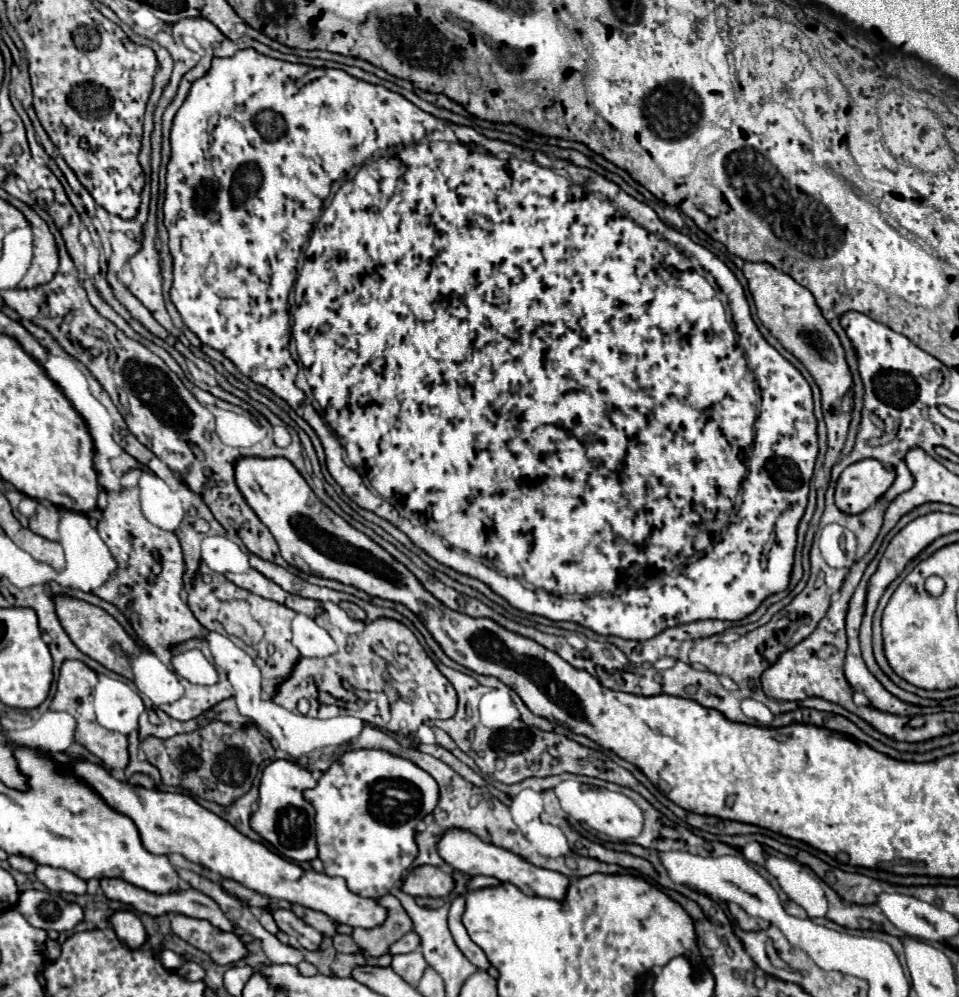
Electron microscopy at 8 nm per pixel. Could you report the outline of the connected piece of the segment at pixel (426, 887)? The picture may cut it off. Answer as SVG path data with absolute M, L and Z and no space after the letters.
M434 865L414 867L402 881L402 891L412 897L444 897L454 889L454 879Z

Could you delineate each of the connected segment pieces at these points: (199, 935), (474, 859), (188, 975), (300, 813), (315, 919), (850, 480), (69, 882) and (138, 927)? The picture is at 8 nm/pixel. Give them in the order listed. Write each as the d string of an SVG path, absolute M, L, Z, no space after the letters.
M172 915L172 931L204 951L218 965L230 965L248 957L248 947L234 933L224 933L204 919L194 919L186 915Z
M446 829L442 831L442 835L438 837L436 843L438 855L454 869L460 871L464 875L488 875L488 877L496 877L498 881L504 883L512 883L516 885L522 893L526 895L538 895L538 897L548 897L548 899L556 899L562 901L564 899L564 891L570 883L570 879L558 871L550 871L550 869L542 869L532 865L530 861L522 859L520 855L514 855L508 849L502 849L494 843L486 843L482 841L478 835L466 831L466 829Z
M184 963L176 973L182 975L184 979L188 979L188 981L200 981L206 975L204 969L198 963Z
M276 759L262 771L258 811L250 817L250 825L262 839L266 839L286 859L312 861L318 855L316 825L314 825L316 811L302 797L302 791L312 787L316 787L316 779L312 777L312 773L288 759Z
M294 905L292 907L292 911L302 919L302 921L306 921L310 927L314 927L314 929L318 929L322 935L326 935L326 937L334 937L338 931L338 923L336 921L332 921L328 915L324 915L324 913L320 913L320 911L312 911L312 909L308 909L308 907L302 907L302 905Z
M864 459L844 469L836 485L836 505L850 515L866 511L894 483L894 469L884 467L878 459Z
M38 865L36 877L51 892L76 893L76 895L86 893L86 881L76 877L74 873L70 873L66 869L56 869L50 865Z
M114 911L110 915L110 925L118 939L128 947L140 947L146 941L146 931L132 911Z

